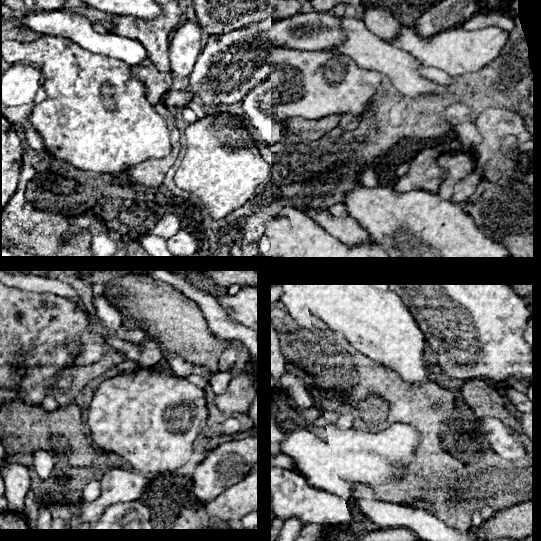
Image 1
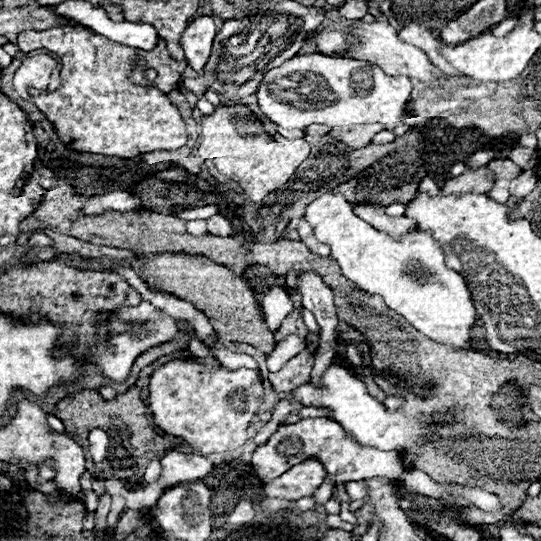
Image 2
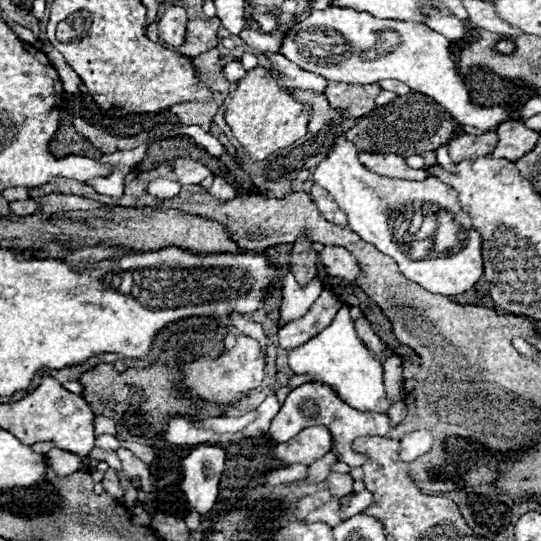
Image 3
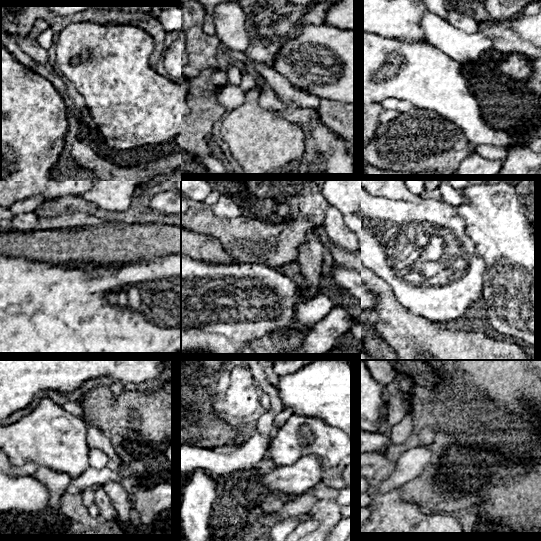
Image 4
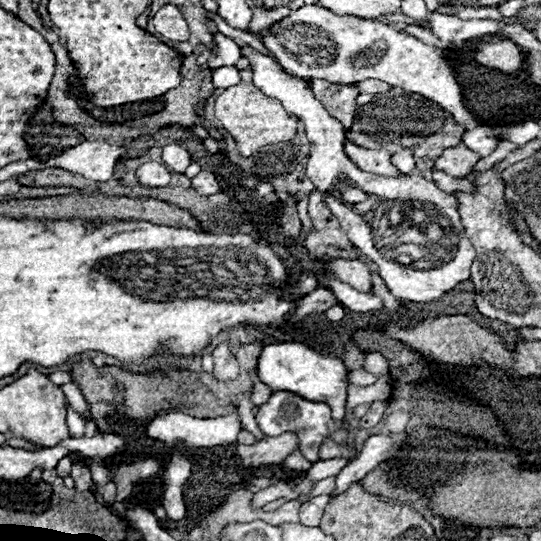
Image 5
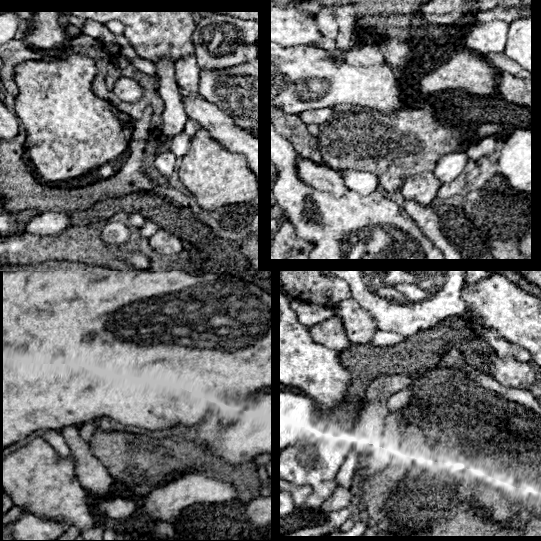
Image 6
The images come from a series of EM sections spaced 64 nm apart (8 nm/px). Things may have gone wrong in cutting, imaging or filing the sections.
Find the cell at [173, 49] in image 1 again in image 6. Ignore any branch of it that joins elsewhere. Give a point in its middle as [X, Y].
[188, 72]

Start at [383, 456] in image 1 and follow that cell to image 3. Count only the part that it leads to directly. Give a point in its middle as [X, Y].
[336, 358]

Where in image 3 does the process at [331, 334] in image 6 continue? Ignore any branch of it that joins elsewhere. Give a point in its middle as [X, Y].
[322, 315]

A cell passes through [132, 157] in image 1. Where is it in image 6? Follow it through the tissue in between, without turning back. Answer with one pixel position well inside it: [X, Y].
[69, 130]

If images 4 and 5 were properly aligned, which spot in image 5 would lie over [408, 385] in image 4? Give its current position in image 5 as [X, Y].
[382, 371]

